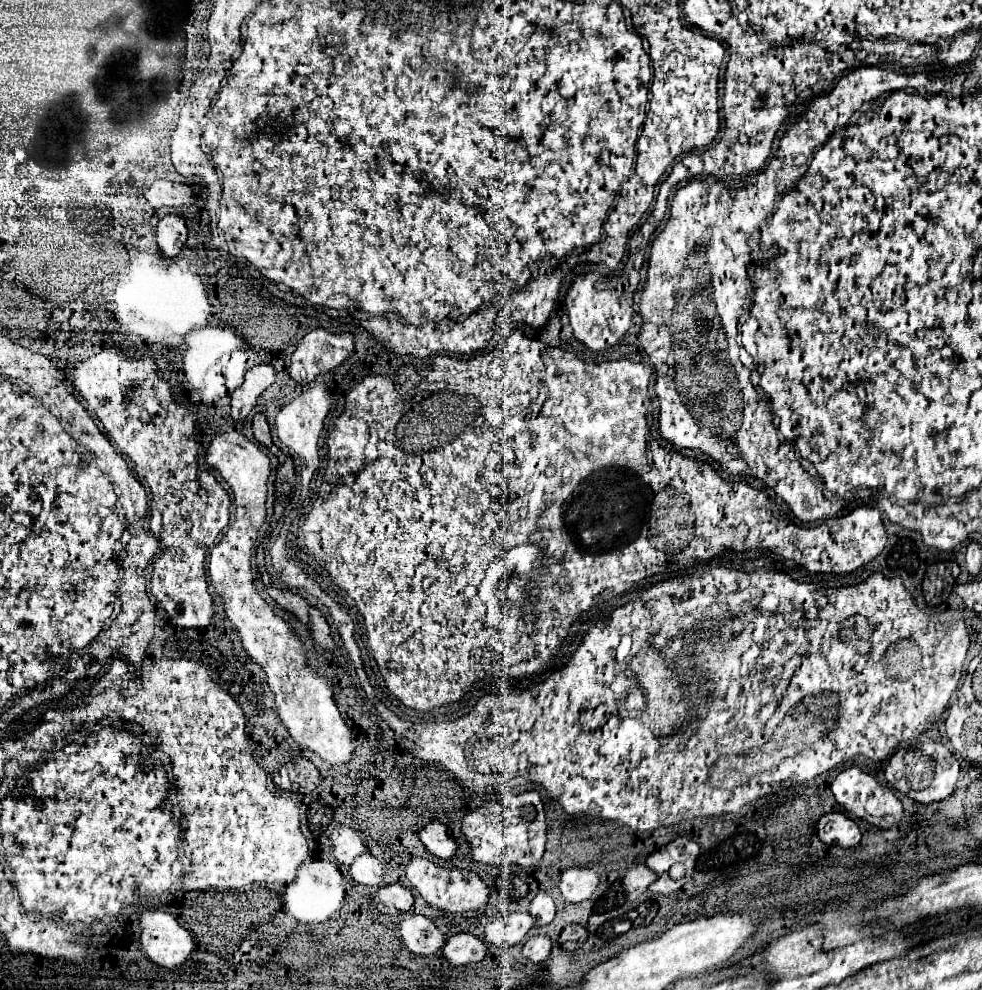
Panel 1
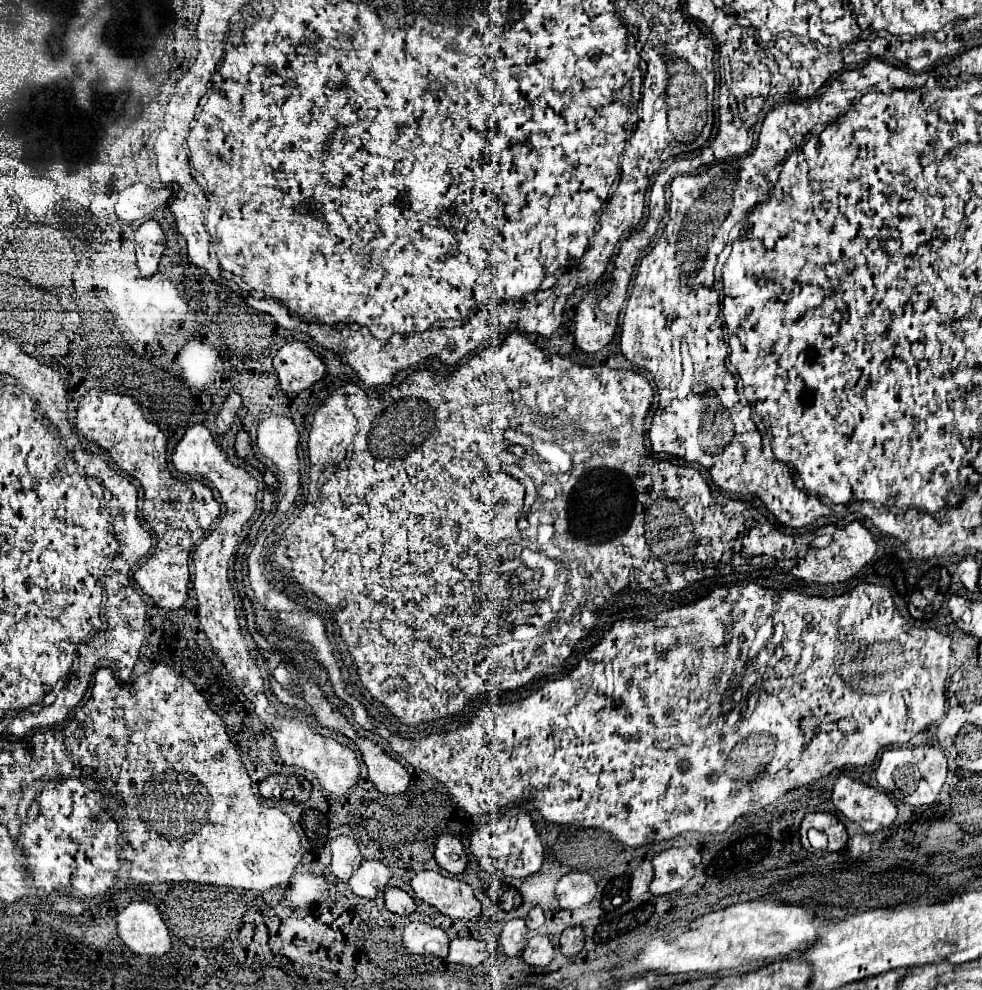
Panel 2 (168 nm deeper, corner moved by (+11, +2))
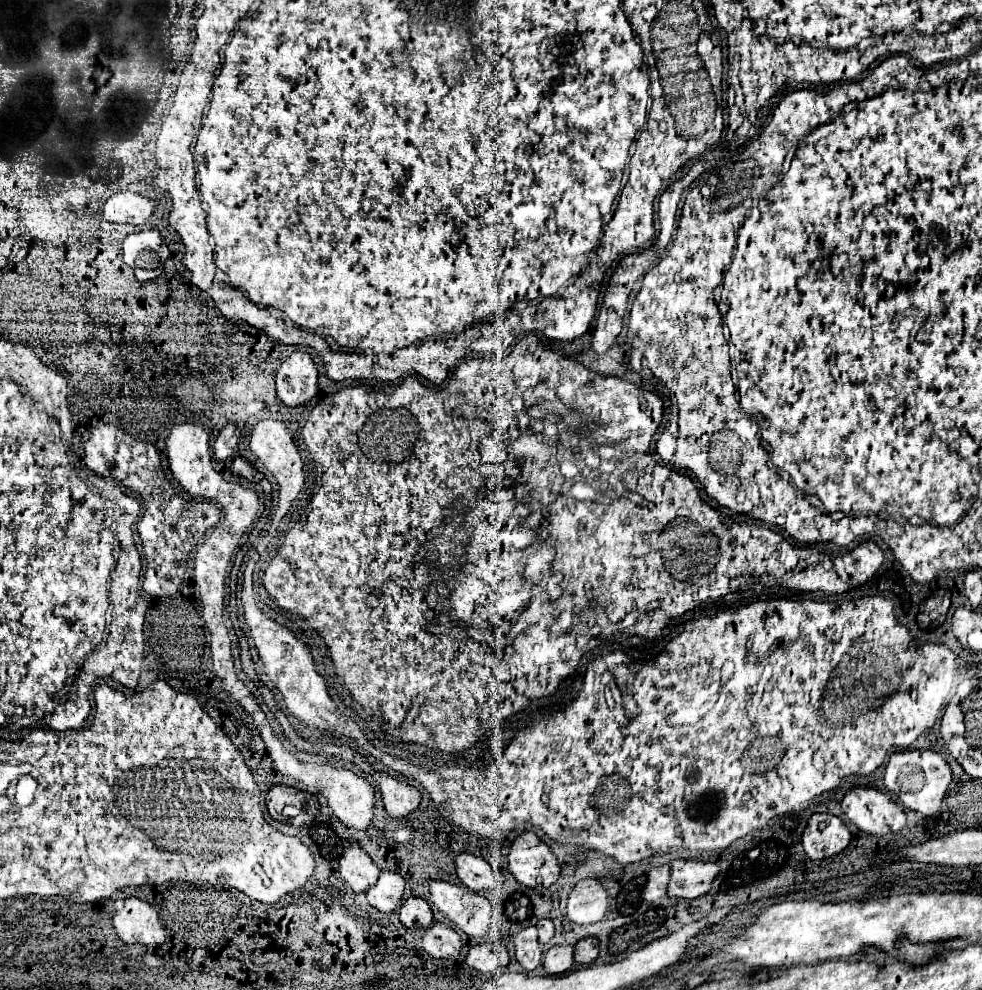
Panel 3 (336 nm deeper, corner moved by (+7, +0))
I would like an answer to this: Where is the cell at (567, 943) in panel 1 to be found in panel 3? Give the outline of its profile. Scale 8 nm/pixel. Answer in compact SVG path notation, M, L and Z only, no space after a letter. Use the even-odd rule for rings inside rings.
M588 937L588 939L578 941L576 951L574 951L574 959L578 965L588 965L596 961L596 957L598 957L598 939Z

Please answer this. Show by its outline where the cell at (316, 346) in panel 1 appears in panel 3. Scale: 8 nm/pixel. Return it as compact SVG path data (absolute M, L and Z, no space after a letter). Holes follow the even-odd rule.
M292 353L276 371L276 397L286 407L308 405L310 399L318 393L318 371L308 353Z

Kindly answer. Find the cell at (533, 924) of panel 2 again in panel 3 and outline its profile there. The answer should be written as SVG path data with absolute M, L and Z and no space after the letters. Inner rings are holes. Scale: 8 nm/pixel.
M540 919L536 923L536 927L538 927L538 939L540 939L540 943L548 943L554 937L554 923L550 919Z

